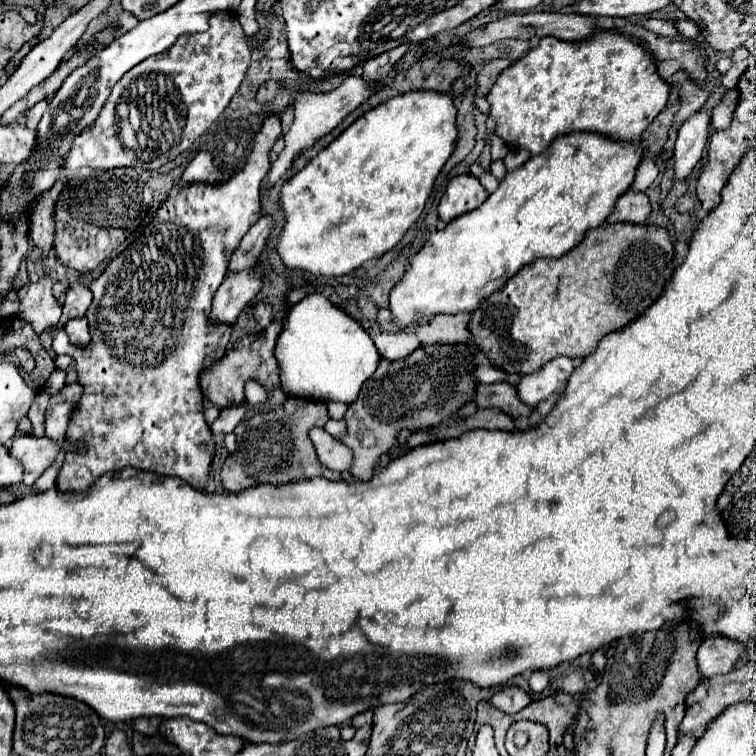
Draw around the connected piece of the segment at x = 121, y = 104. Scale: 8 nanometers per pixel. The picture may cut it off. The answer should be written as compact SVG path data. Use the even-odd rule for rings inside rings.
M215 13L209 19L209 25L211 25L209 31L181 35L165 53L153 55L141 61L139 65L135 65L131 71L127 71L113 87L111 97L105 101L105 111L107 113L113 111L113 117L111 115L103 117L103 109L101 109L93 127L89 127L89 131L83 131L81 135L77 135L77 139L73 139L73 147L69 155L65 155L63 159L63 169L81 169L81 167L115 169L115 167L129 167L129 165L157 169L165 165L167 161L175 159L185 149L189 149L193 141L229 105L251 61L251 49L245 43L245 33L235 13ZM109 119L113 119L113 125L117 123L113 133L107 133L109 129L105 129L105 121L109 123ZM103 137L105 141L109 141L109 137L117 137L123 143L125 151L131 151L131 147L133 151L131 153L103 153Z

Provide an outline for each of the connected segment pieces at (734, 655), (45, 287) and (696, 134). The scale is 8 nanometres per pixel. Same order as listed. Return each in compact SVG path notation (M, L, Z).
M721 635L703 639L697 651L697 665L701 677L715 677L721 673L729 673L735 661L745 653L745 649L751 651L749 645L737 643L733 639L725 639Z
M45 273L43 279L37 283L29 283L19 289L21 299L21 313L19 317L29 321L37 333L43 333L45 327L59 323L61 307L57 299L51 295L53 279Z
M713 109L695 111L681 127L675 141L675 179L685 179L701 159L711 127Z

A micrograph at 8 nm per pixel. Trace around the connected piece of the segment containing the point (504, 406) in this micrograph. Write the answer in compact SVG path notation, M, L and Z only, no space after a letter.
M491 383L491 385L479 385L479 393L475 403L483 409L483 407L495 407L501 409L505 413L509 413L511 417L521 417L521 415L529 415L533 413L533 407L523 405L517 399L517 391L515 385L511 383Z

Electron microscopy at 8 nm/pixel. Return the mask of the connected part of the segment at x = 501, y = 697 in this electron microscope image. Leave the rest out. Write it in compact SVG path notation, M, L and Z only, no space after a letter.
M509 685L509 687L503 687L501 691L497 691L493 697L491 697L491 703L505 711L505 713L517 713L521 711L525 705L531 703L531 697L521 689L521 687L515 687L515 685Z

